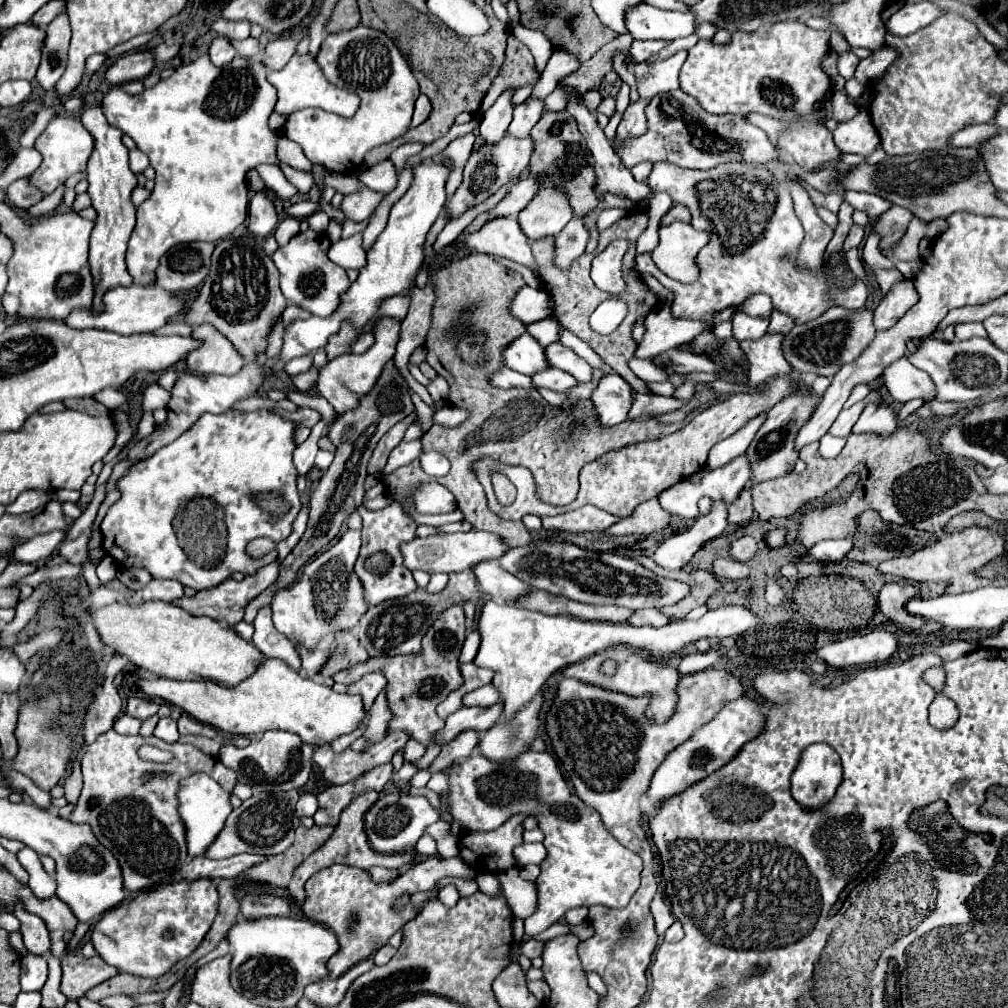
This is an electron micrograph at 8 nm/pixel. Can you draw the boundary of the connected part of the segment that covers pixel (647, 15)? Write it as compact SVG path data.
M647 3L631 7L627 11L625 23L635 39L665 39L665 41L687 37L697 27L693 13L663 11Z

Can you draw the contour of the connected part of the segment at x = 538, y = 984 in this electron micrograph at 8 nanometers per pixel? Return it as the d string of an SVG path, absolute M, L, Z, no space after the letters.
M529 981L529 989L531 993L539 999L539 1001L547 1001L549 999L549 985L545 981Z

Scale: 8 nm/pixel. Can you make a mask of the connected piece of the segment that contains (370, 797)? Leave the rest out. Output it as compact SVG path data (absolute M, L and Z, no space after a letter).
M367 791L363 795L357 795L357 799L353 799L353 803L349 803L349 807L345 807L345 811L341 813L339 825L335 827L335 833L331 835L331 839L321 846L321 849L317 849L313 855L309 855L309 859L305 859L305 863L301 863L301 867L297 867L297 871L293 873L293 879L289 883L289 895L295 899L295 903L303 905L305 901L305 891L303 891L303 885L305 881L325 869L325 867L331 867L335 863L343 863L343 865L351 865L351 867L361 867L361 869L369 869L373 865L379 865L379 867L387 867L387 869L397 869L399 865L415 859L413 853L401 853L401 855L379 855L377 851L373 851L367 843L367 837L365 837L365 829L363 829L363 815L365 811L377 801L379 793L377 791Z

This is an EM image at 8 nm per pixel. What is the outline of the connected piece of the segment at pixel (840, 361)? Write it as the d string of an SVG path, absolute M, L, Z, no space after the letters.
M831 307L815 321L795 325L783 337L781 349L785 359L791 363L791 367L797 373L815 373L831 379L845 363L855 361L869 347L873 337L875 337L875 327L871 321L871 311L865 309L849 311L843 307Z

